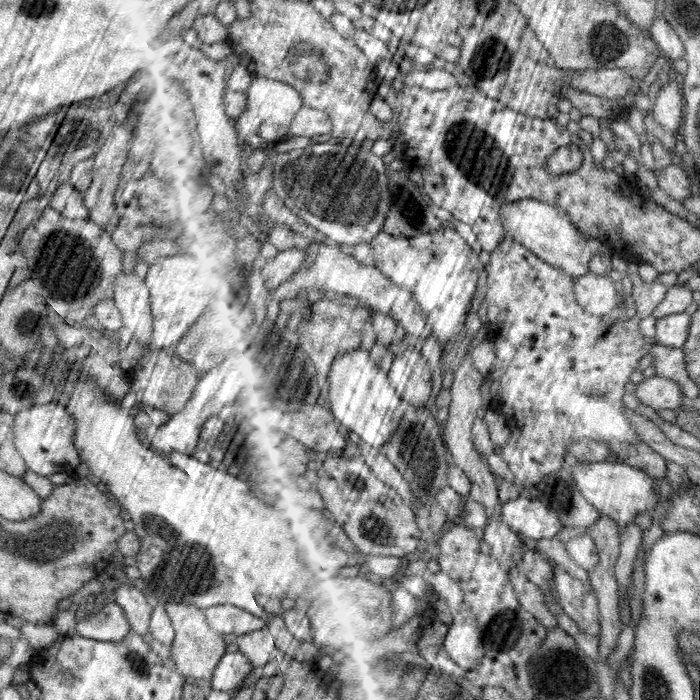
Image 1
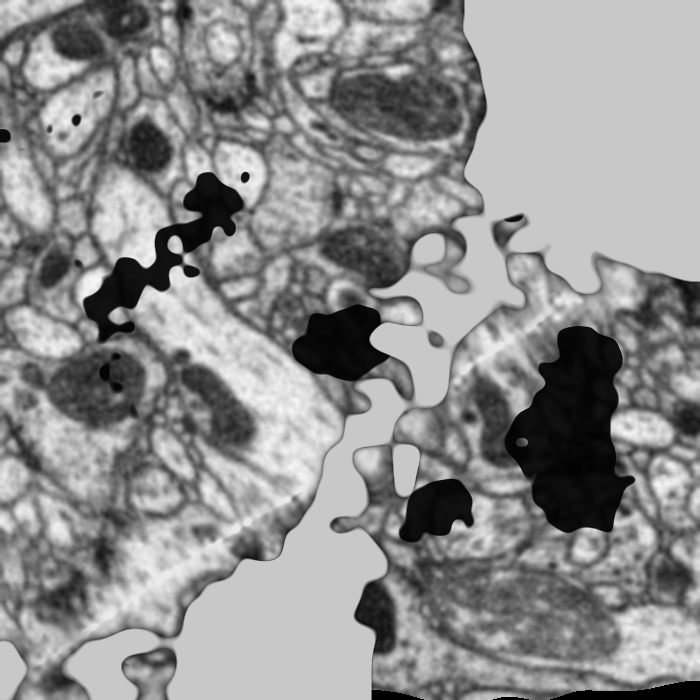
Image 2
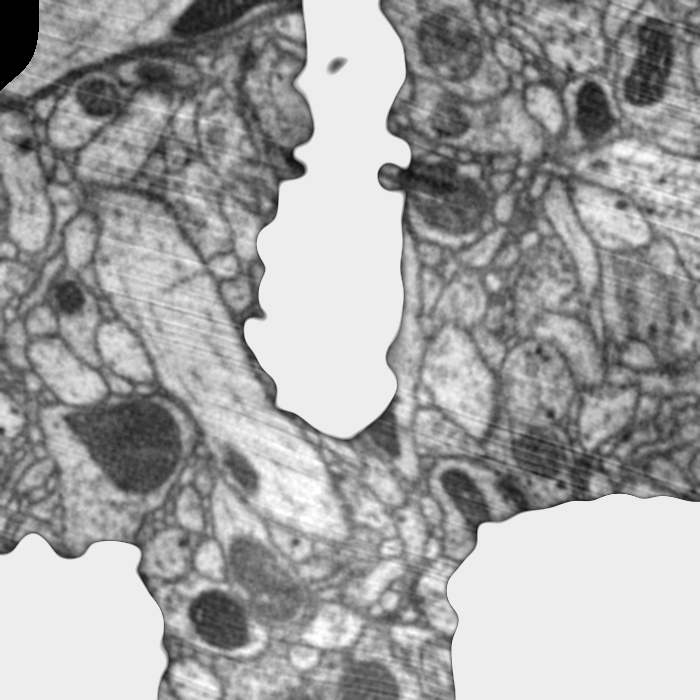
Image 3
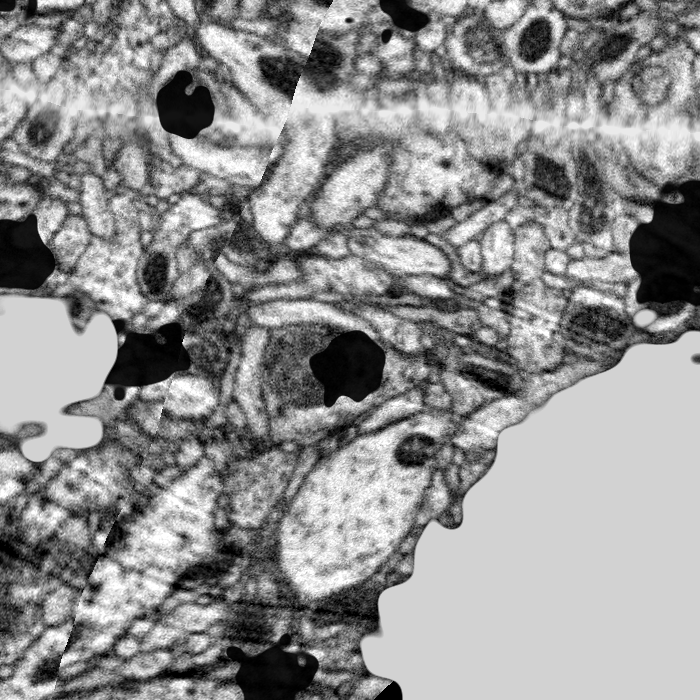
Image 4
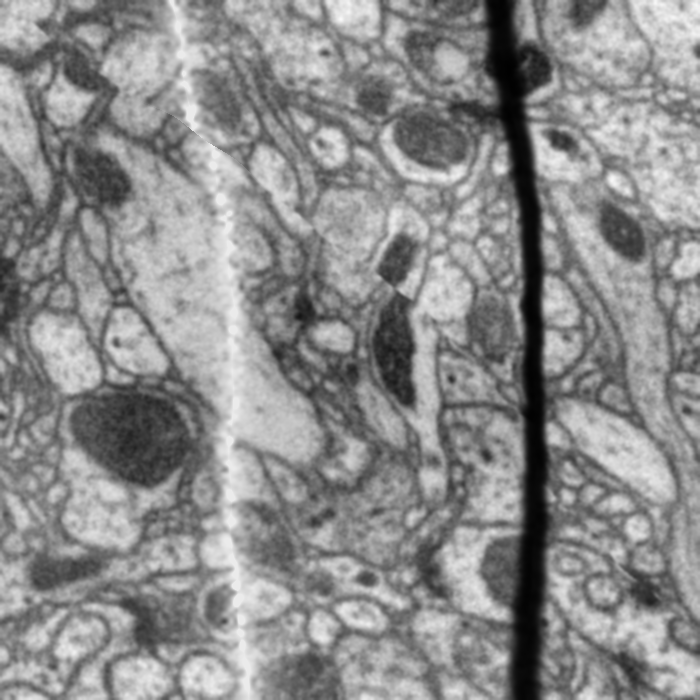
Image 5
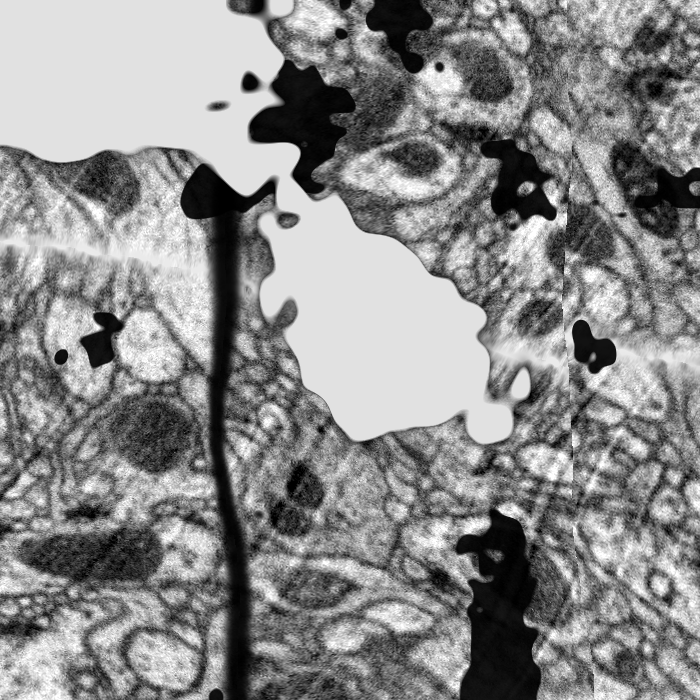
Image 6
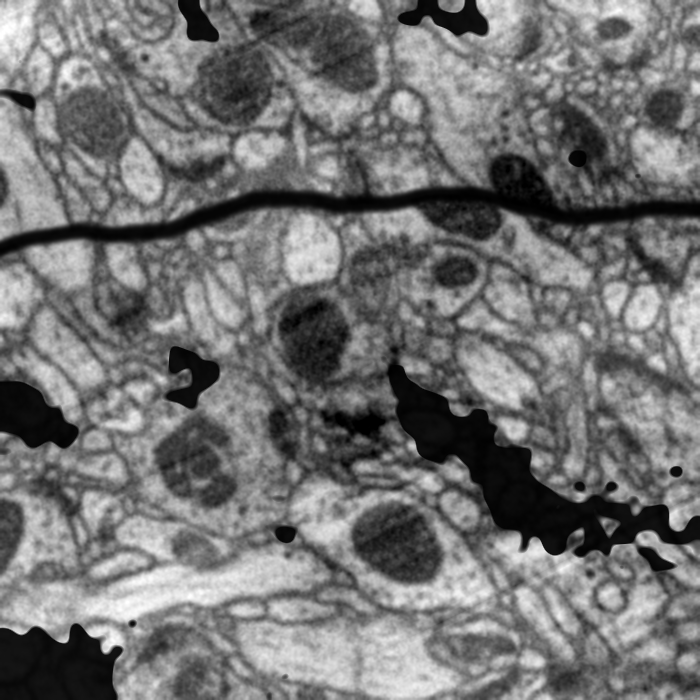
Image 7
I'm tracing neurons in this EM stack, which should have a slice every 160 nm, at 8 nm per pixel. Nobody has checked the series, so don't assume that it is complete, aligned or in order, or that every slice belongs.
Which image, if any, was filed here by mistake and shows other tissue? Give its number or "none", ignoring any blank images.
4

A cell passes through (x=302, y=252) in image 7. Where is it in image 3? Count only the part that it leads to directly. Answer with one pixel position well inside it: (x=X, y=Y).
(x=462, y=387)

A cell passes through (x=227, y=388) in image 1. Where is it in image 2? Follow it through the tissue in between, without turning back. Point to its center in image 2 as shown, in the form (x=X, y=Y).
(x=275, y=274)

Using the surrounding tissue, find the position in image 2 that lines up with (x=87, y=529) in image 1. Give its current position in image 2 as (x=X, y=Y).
(x=137, y=382)

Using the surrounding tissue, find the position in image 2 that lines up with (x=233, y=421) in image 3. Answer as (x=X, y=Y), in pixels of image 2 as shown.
(x=200, y=347)

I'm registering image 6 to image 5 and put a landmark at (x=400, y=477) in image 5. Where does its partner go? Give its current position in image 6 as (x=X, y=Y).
(x=368, y=475)

